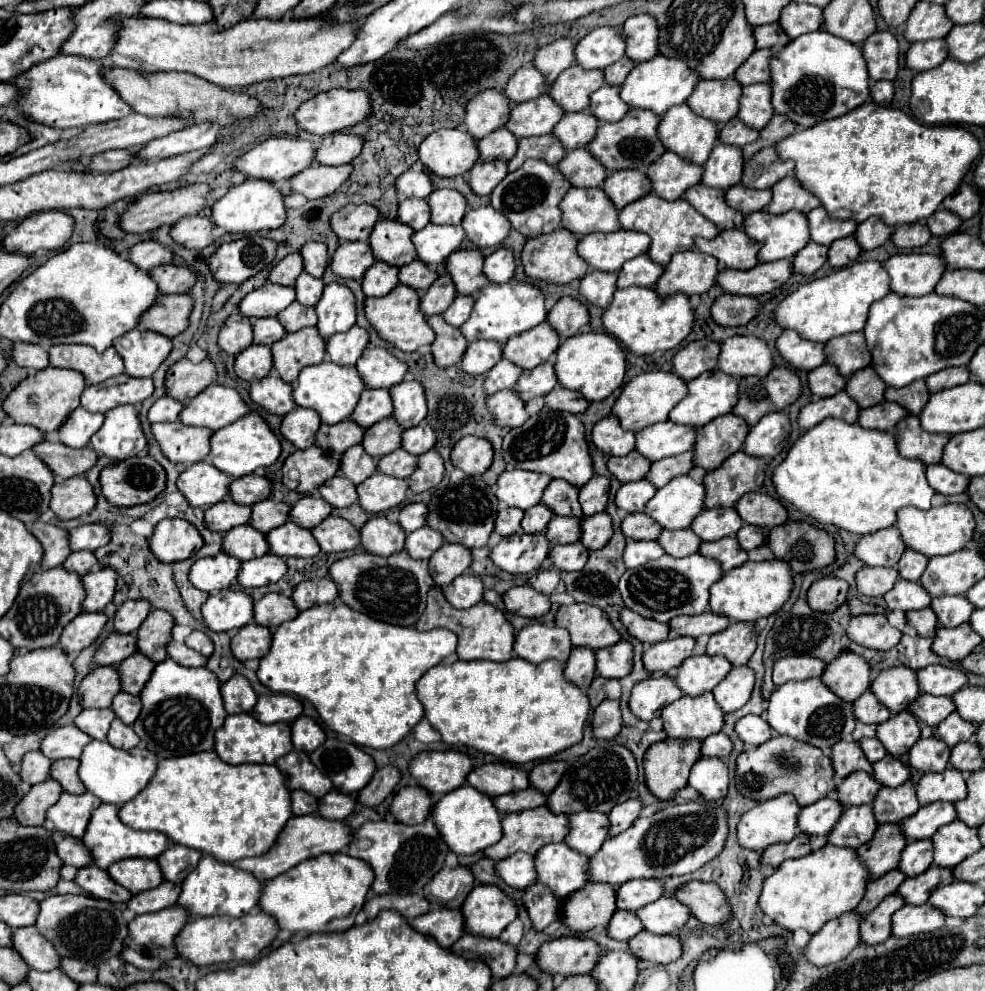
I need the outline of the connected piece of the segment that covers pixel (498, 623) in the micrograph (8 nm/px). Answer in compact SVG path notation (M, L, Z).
M431 588L429 596L427 596L427 608L425 608L421 620L415 624L415 628L419 632L427 632L427 630L433 630L433 628L445 628L445 630L451 630L453 634L457 634L457 638L459 638L459 642L457 642L459 660L505 662L505 660L513 658L515 632L513 632L511 624L507 622L507 618L503 616L503 612L499 612L495 606L487 604L485 600L477 602L475 606L471 606L467 610L457 610L445 600L441 588Z

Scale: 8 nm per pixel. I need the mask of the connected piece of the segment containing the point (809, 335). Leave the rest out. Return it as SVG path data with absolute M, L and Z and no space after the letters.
M855 262L825 278L801 284L773 312L781 328L797 330L809 342L829 342L835 336L859 332L865 326L867 310L873 302L889 294L889 276L879 262Z

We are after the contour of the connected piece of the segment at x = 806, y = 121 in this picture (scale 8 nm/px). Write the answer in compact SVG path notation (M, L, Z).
M825 30L793 38L783 50L773 52L769 68L775 114L787 116L799 128L811 128L823 120L843 116L869 98L869 74L859 46Z

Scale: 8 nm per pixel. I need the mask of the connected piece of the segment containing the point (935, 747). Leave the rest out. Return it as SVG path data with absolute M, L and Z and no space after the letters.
M937 738L919 740L909 750L909 766L917 772L941 772L947 768L947 762L949 748Z

